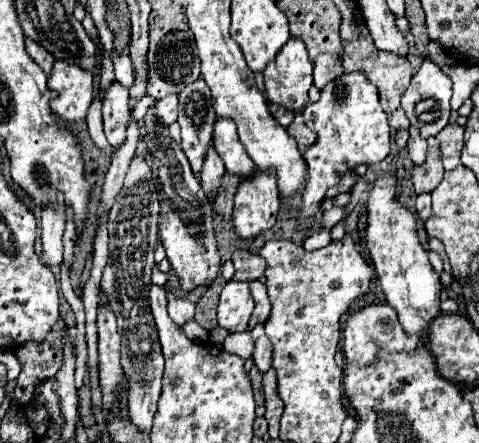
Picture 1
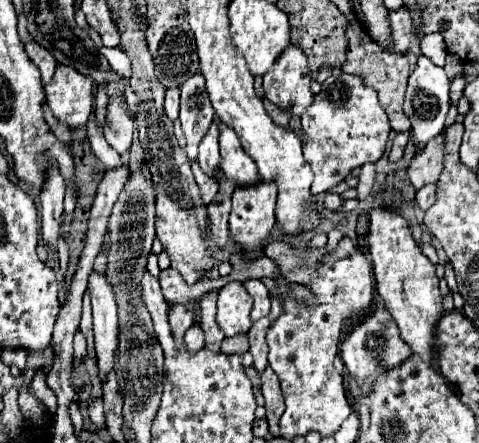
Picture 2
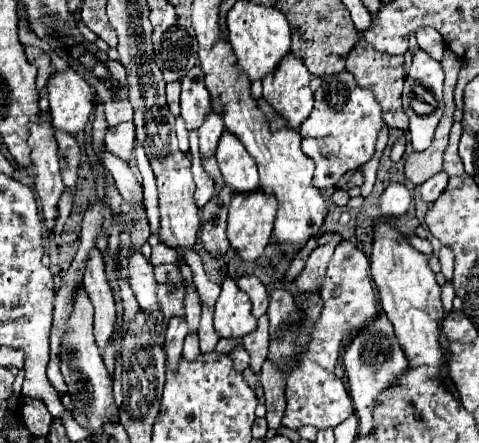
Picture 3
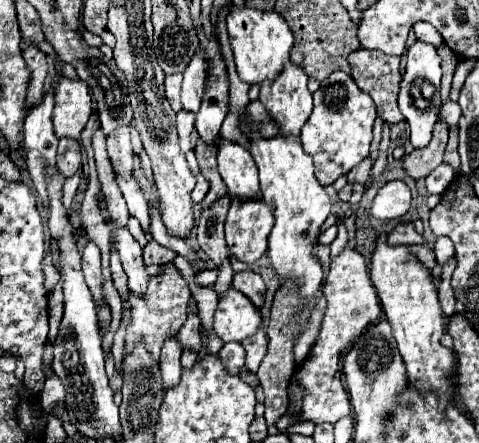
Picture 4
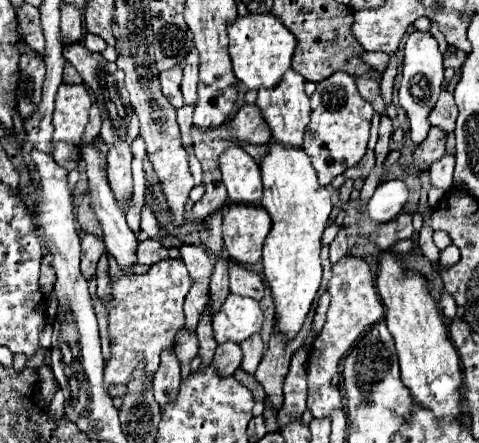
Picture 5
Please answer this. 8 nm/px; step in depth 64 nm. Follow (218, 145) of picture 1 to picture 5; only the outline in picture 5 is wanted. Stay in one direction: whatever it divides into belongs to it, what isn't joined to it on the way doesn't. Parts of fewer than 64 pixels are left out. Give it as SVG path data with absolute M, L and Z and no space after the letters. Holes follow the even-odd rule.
M230 144L220 156L222 182L228 188L228 198L234 204L260 204L262 180L254 158L238 144Z

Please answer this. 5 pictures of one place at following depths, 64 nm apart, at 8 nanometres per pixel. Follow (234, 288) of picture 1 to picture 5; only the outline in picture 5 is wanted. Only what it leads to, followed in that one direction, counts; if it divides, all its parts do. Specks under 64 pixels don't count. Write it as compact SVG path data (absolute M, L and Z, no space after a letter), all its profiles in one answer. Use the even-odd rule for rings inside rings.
M230 294L212 320L214 338L218 344L236 342L250 338L262 328L262 310L256 300Z

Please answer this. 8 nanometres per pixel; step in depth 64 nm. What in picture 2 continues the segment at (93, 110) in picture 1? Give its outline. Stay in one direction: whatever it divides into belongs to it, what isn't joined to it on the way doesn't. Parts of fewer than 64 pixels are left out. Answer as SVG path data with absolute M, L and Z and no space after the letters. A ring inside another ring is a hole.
M92 114L92 116L88 118L88 124L86 124L86 126L88 126L88 138L90 138L90 144L92 144L94 154L96 154L98 160L104 162L108 168L114 168L114 166L118 164L118 160L120 160L120 154L116 154L116 152L108 146L102 130L98 128L96 114Z

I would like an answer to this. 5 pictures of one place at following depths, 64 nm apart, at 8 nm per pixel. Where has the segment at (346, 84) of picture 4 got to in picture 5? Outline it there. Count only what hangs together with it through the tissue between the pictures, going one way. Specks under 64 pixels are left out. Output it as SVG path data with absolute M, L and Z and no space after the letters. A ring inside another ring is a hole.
M334 72L330 78L318 84L316 92L312 94L312 116L304 132L302 150L312 158L322 186L328 186L338 174L344 174L346 168L352 168L362 160L368 150L372 116L372 104L360 96L350 74Z

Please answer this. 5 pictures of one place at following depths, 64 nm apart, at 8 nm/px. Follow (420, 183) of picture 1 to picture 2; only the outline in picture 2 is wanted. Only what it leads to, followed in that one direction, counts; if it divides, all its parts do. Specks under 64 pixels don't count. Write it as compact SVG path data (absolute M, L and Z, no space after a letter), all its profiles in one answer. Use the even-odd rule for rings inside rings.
M444 134L432 138L426 144L424 152L420 152L420 156L414 156L408 168L408 176L416 190L426 184L438 182L442 172L442 158L444 158Z

